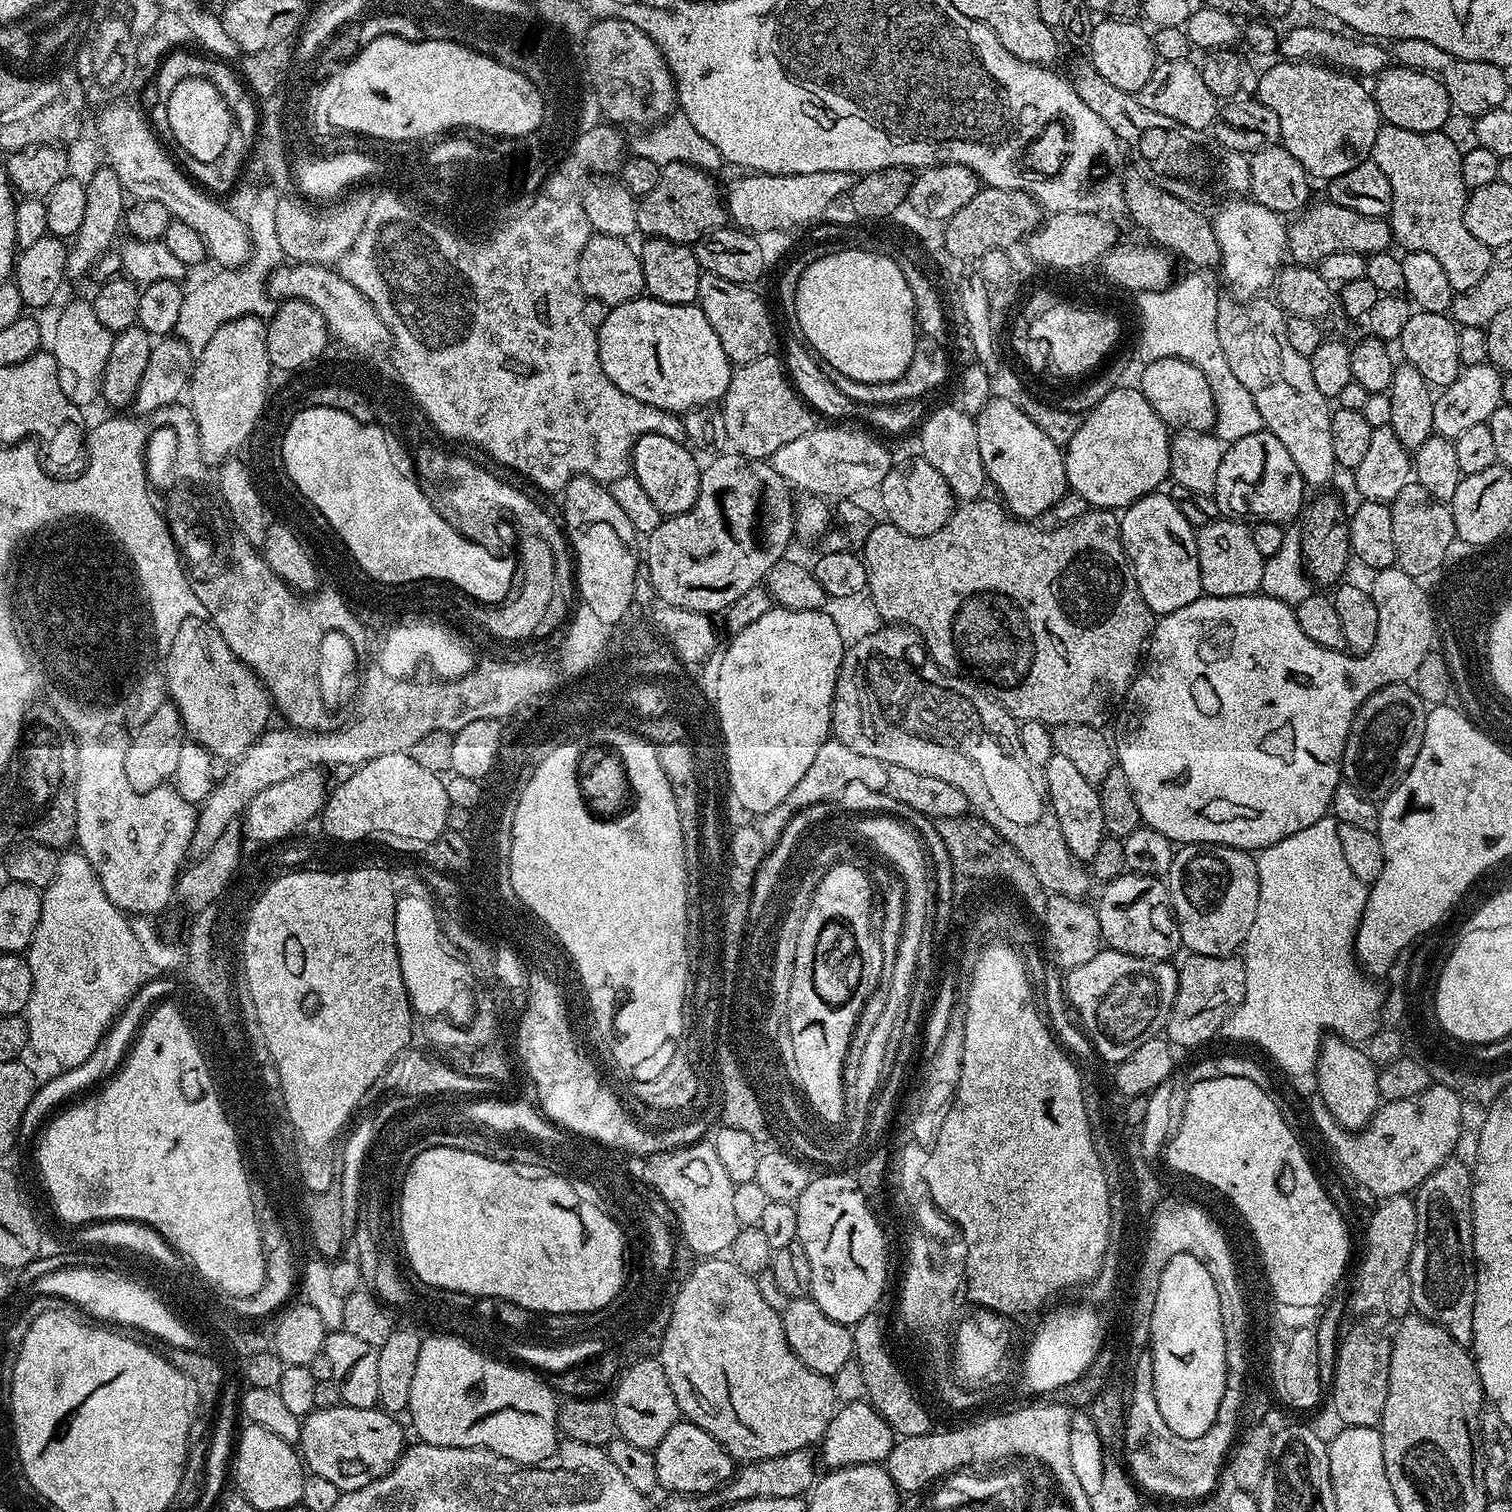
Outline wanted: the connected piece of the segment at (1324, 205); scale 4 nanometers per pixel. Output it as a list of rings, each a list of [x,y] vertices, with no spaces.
[[[1326,196],[1313,197],[1292,221],[1285,229],[1287,251],[1298,266],[1314,266],[1336,254],[1369,256],[1385,251],[1392,242],[1391,225],[1385,219],[1358,214]]]

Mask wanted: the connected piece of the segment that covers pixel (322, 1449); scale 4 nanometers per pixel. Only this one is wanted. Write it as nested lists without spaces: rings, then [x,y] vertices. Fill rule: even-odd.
[[[343,1402],[335,1408],[317,1408],[303,1417],[298,1451],[307,1471],[327,1478],[341,1492],[366,1486],[372,1477],[385,1476],[400,1461],[406,1441],[395,1415],[383,1408],[355,1408]]]

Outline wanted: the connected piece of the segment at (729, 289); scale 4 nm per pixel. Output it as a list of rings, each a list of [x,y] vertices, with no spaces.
[[[709,274],[701,275],[696,295],[700,309],[706,314],[706,322],[714,326],[722,350],[726,350],[733,365],[749,364],[769,355],[772,348],[772,316],[764,300],[755,292],[756,288],[746,284],[735,284],[726,278]]]

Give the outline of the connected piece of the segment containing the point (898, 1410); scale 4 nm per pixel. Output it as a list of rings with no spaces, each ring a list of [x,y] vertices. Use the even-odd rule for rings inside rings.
[[[873,1311],[863,1316],[852,1328],[852,1341],[854,1342],[852,1354],[866,1381],[868,1391],[866,1399],[883,1414],[893,1432],[901,1437],[931,1432],[934,1423],[933,1413],[920,1409],[916,1400],[913,1399],[909,1377],[903,1367],[900,1369],[896,1365],[896,1360],[892,1357],[887,1342],[884,1341],[884,1328],[880,1324],[876,1324],[877,1318],[877,1313]]]

